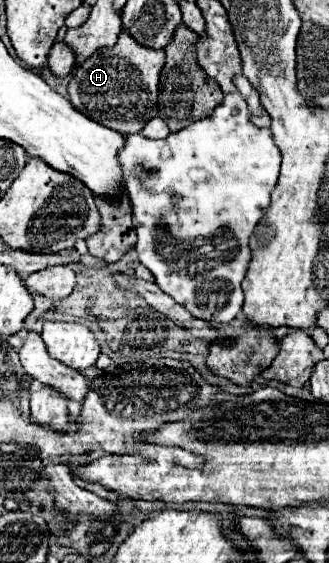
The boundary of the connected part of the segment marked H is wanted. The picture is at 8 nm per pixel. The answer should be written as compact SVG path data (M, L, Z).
M123 29L113 47L99 49L73 71L67 85L69 101L79 113L109 129L139 133L143 125L157 115L157 85L163 63L163 49L145 49Z

